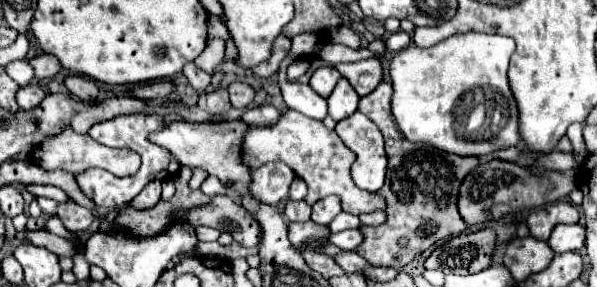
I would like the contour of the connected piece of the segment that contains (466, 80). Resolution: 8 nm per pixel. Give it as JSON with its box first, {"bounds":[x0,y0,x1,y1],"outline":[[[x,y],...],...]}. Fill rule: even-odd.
{"bounds":[391,33,519,155],"outline":[[[463,33],[437,43],[435,47],[407,47],[395,55],[391,61],[391,79],[393,79],[393,117],[397,127],[409,141],[427,143],[439,151],[453,155],[485,155],[491,153],[491,147],[507,149],[519,145],[519,117],[515,99],[507,81],[507,67],[511,53],[515,51],[515,41],[503,35],[487,33]],[[475,87],[491,87],[501,93],[503,103],[507,103],[507,127],[499,131],[495,143],[471,143],[457,139],[453,107],[455,101]]]}

